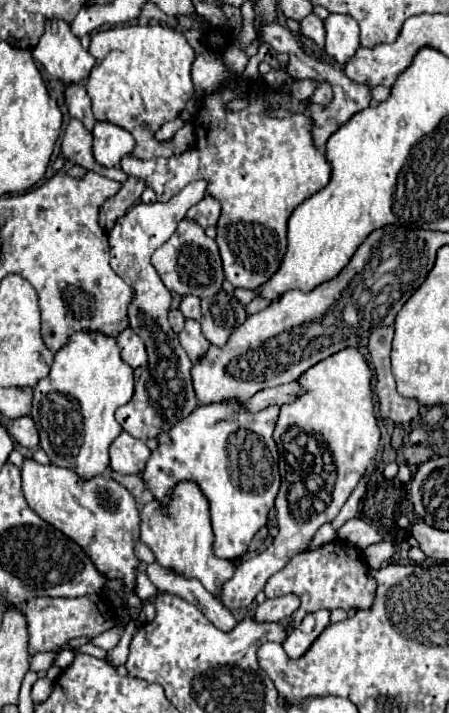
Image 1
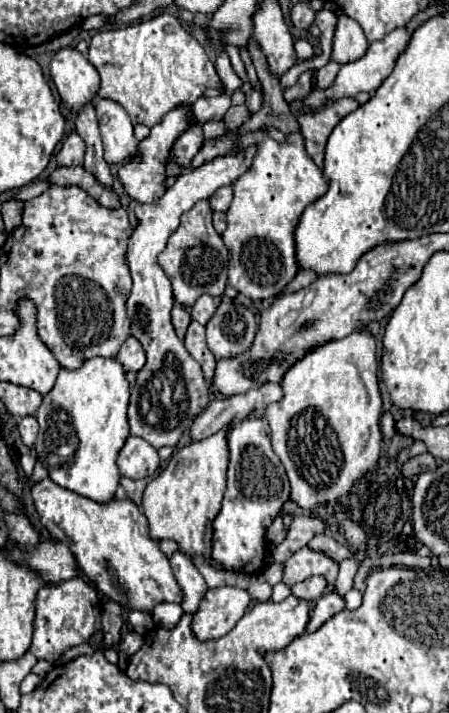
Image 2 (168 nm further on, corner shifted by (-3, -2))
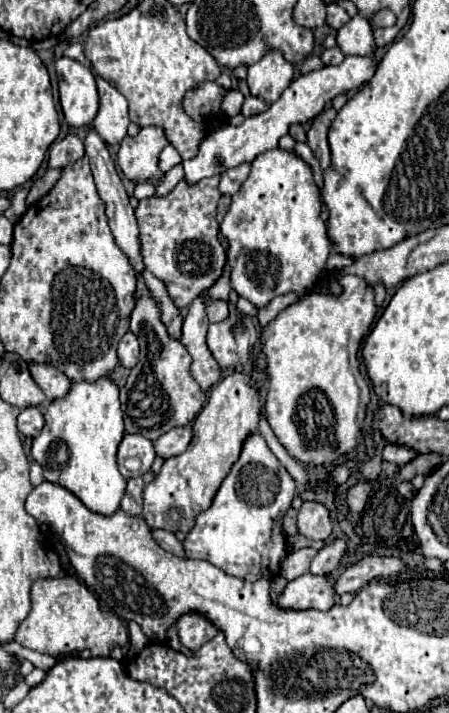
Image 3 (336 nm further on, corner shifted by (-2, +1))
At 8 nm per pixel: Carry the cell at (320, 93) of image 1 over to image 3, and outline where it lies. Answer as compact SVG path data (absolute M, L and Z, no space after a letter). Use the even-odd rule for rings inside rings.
M334 46L334 48L328 48L328 50L324 50L322 52L322 64L324 66L338 66L342 60L344 60L344 56L342 56L342 52L338 50L338 46Z

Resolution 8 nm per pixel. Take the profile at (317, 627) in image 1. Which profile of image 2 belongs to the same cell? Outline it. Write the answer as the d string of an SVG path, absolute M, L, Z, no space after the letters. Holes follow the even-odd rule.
M337 589L333 591L327 591L313 607L311 611L311 621L307 625L307 631L315 631L319 629L319 625L323 625L329 617L333 617L335 613L343 611L345 609L345 599L337 593Z

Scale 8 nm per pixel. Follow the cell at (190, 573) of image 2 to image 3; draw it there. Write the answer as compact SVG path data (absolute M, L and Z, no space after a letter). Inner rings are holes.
M152 530L154 534L154 540L166 550L166 552L172 552L174 556L178 558L188 558L186 552L182 550L182 544L176 540L176 536L172 532L164 532L164 530Z

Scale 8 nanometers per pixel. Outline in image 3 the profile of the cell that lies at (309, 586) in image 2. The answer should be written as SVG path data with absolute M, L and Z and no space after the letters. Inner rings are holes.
M336 540L336 542L324 546L324 548L318 552L318 556L312 560L312 564L310 564L310 574L314 574L314 576L328 576L330 570L336 570L336 568L338 568L344 550L346 550L344 540Z

